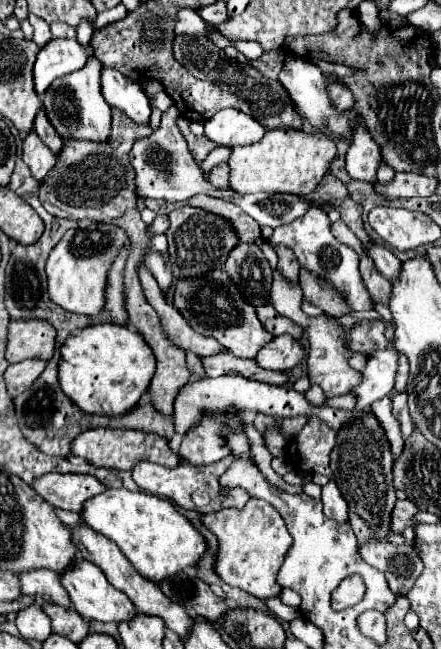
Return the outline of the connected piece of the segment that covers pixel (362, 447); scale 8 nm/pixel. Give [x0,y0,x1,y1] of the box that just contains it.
[330,408,396,548]

